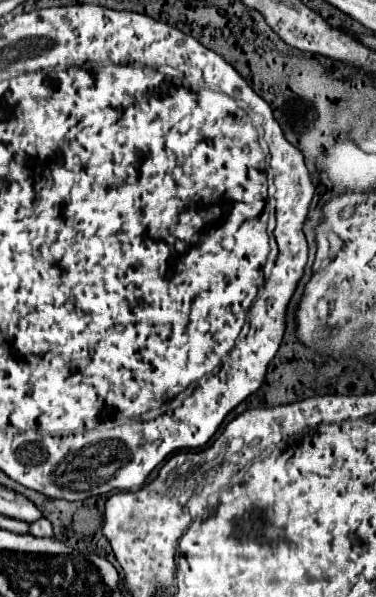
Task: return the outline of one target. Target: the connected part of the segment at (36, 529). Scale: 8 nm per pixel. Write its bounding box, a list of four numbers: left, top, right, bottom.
[30,517,54,537]

